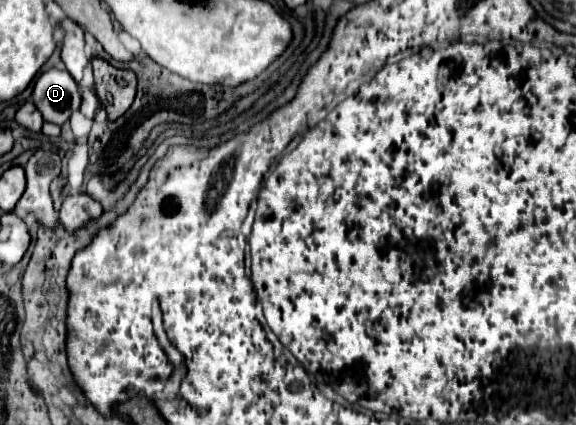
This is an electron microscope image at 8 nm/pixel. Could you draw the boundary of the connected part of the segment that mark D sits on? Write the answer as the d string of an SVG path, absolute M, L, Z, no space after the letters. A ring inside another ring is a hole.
M51 68L39 76L33 88L33 104L45 122L63 126L81 106L81 92L67 70Z

